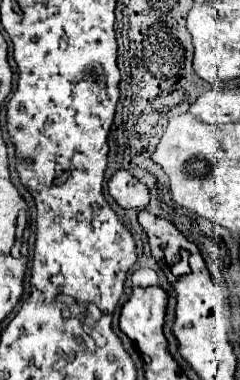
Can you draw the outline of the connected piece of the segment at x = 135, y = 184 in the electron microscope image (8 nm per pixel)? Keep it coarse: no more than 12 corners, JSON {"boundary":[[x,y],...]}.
{"boundary":[[124,169],[108,179],[122,209],[144,209],[148,187]]}

